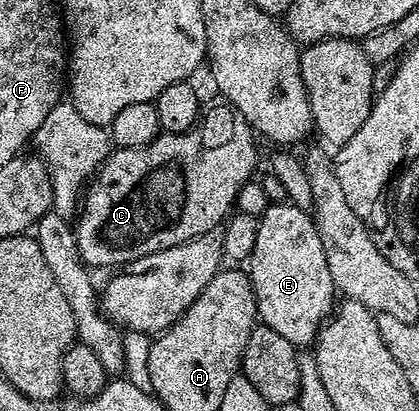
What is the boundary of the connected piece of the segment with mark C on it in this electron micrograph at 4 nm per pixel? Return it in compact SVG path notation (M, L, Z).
M219 100L216 106L211 106L208 110L206 107L200 113L199 121L191 129L185 131L184 134L160 132L148 146L125 148L124 150L118 148L112 149L108 153L107 159L103 161L103 165L95 171L93 177L90 179L89 185L82 195L81 205L77 210L77 221L73 226L75 232L75 249L78 250L79 258L83 261L83 265L88 268L96 268L95 266L117 266L115 268L123 268L135 262L138 258L147 257L151 253L156 253L165 248L173 248L177 244L185 244L197 236L209 232L214 226L220 225L232 213L235 201L237 200L237 192L241 192L241 188L246 182L252 181L254 174L251 173L254 172L255 161L259 158L259 150L255 147L255 141L257 141L257 138L250 124L240 116L238 110L230 102Z

